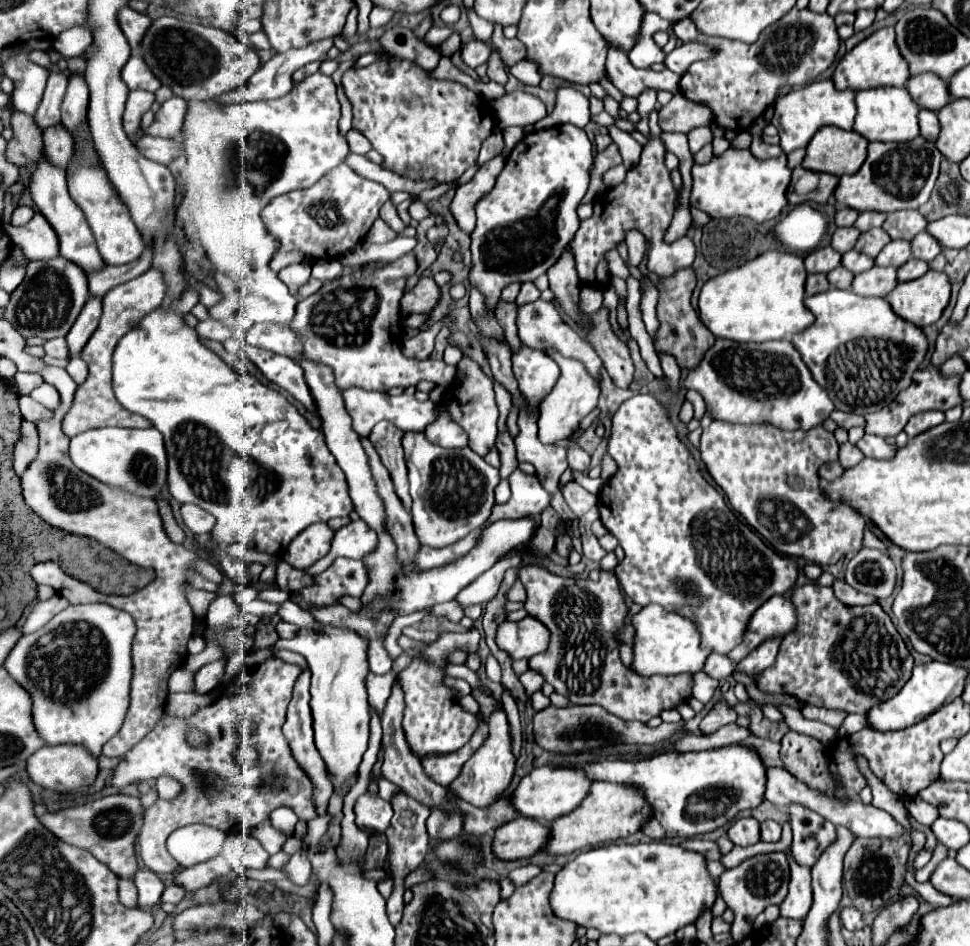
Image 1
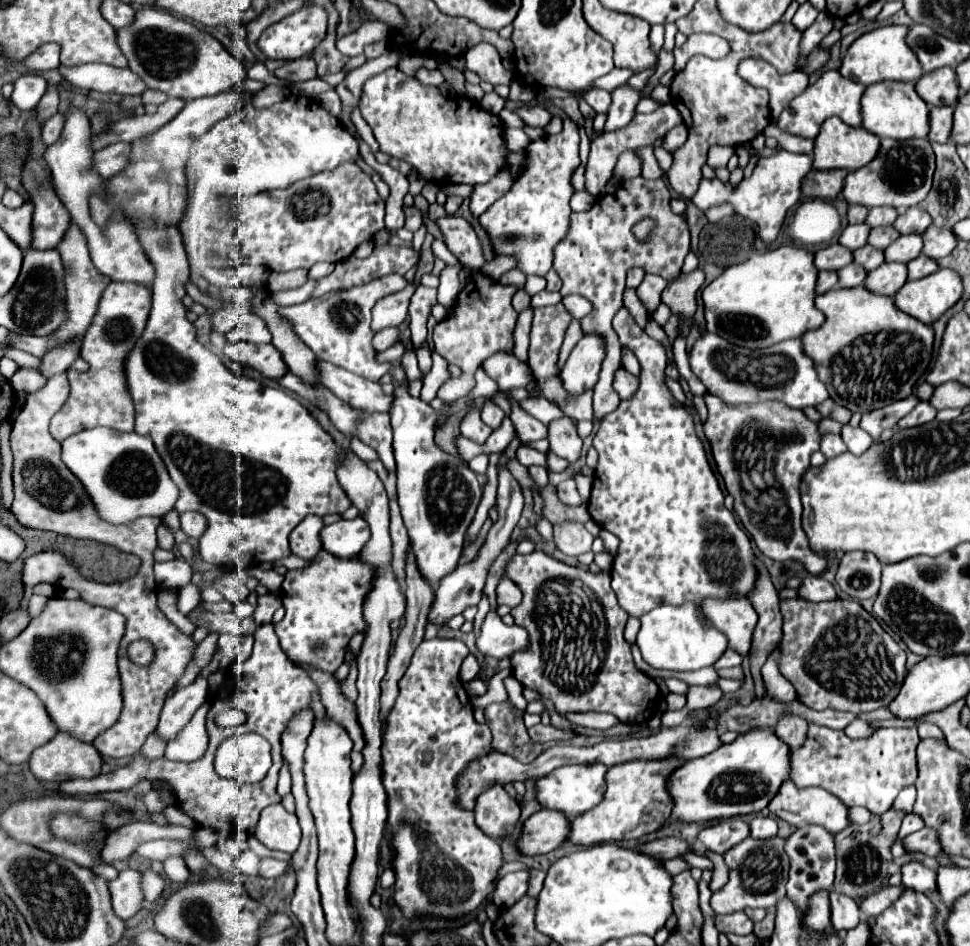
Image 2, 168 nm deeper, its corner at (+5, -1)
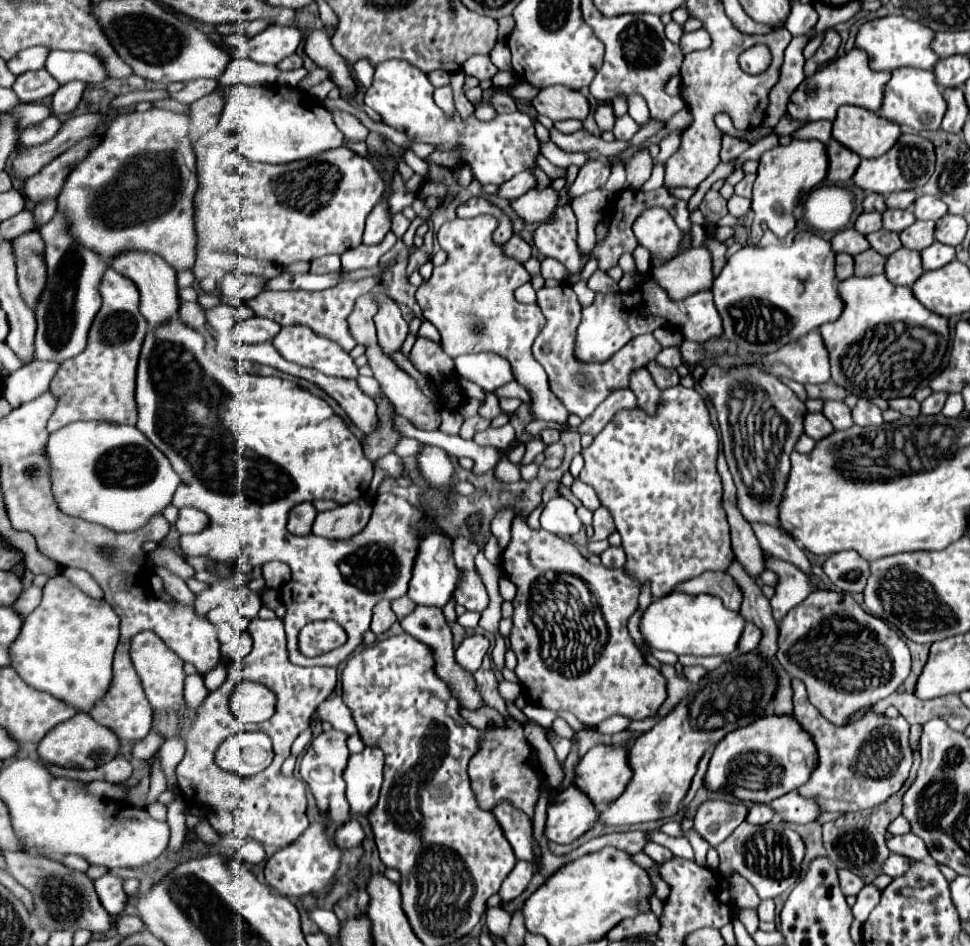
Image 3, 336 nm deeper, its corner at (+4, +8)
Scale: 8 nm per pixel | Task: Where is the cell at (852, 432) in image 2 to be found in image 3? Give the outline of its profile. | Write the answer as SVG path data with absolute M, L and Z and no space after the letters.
M825 402L823 414L829 418L829 422L835 426L835 430L847 430L853 426L851 410L843 402Z

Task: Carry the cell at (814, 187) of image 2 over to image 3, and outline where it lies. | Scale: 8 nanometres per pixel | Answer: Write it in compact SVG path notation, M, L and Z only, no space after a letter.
M833 138L825 144L825 148L827 148L827 158L829 158L827 180L829 182L847 182L855 174L861 158L855 152L841 146L839 142L835 142Z

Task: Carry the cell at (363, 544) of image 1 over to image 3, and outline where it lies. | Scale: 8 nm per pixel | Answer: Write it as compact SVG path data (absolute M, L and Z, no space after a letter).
M363 496L335 510L319 512L313 522L313 534L331 540L349 540L367 526L371 510L373 510L373 500Z

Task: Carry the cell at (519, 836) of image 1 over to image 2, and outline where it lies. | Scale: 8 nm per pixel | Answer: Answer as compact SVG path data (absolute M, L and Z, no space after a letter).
M540 809L526 823L518 849L524 855L542 855L560 847L570 833L570 819L562 811Z

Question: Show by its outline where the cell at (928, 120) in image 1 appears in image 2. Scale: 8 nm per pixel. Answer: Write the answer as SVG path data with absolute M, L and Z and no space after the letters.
M932 107L932 123L930 123L930 141L946 143L952 133L952 113L954 107Z

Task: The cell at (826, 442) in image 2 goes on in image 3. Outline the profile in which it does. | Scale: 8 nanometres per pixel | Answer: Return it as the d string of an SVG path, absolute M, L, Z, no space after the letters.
M807 414L803 424L805 424L805 434L811 436L813 440L821 440L833 434L833 426L823 414Z

